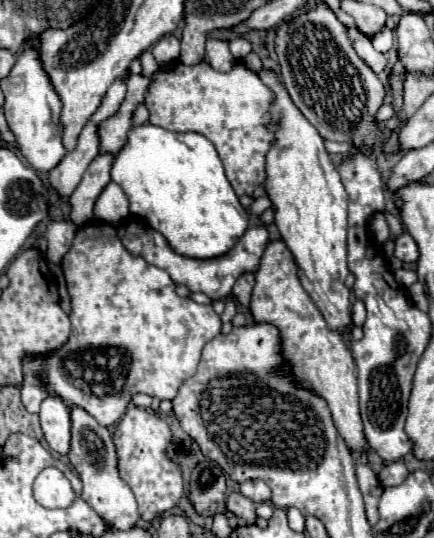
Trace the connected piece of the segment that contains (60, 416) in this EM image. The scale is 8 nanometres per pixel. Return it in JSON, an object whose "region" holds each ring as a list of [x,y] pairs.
{"region":[[[48,396],[42,402],[40,424],[46,442],[58,454],[68,454],[70,450],[70,408],[56,396]]]}

